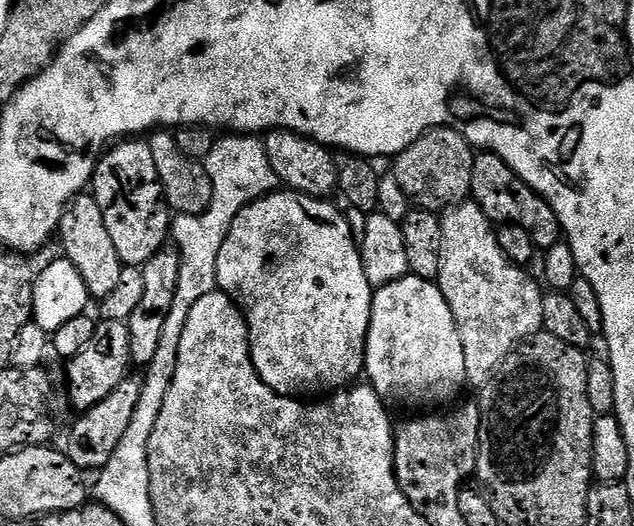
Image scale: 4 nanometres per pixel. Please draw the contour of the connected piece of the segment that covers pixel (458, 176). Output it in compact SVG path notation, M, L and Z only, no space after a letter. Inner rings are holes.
M431 128L425 136L418 138L405 152L401 152L399 156L395 157L394 175L401 183L402 190L406 190L409 200L417 209L443 214L449 208L455 208L457 204L465 203L469 199L476 158L477 153L461 132L457 132L455 128Z

